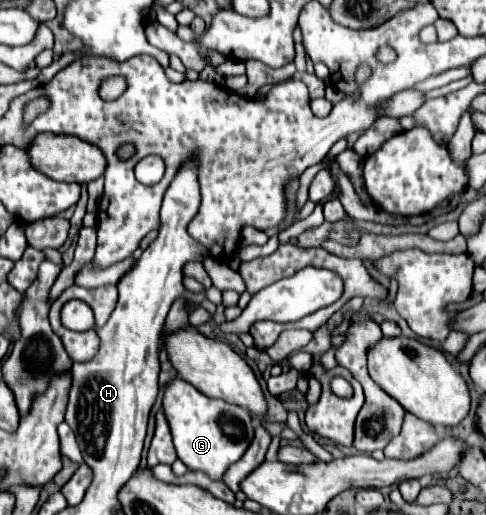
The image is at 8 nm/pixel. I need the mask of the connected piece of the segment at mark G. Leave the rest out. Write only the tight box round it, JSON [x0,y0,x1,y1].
[163,378,253,480]

